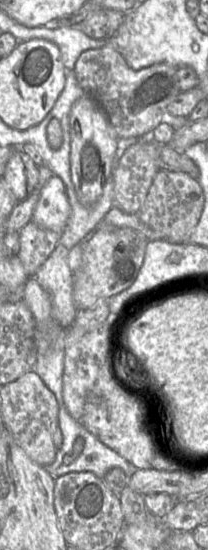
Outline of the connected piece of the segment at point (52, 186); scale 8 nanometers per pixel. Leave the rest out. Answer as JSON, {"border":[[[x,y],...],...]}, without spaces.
{"border":[[[53,175],[40,190],[31,221],[38,226],[62,233],[71,214],[63,181]]]}

